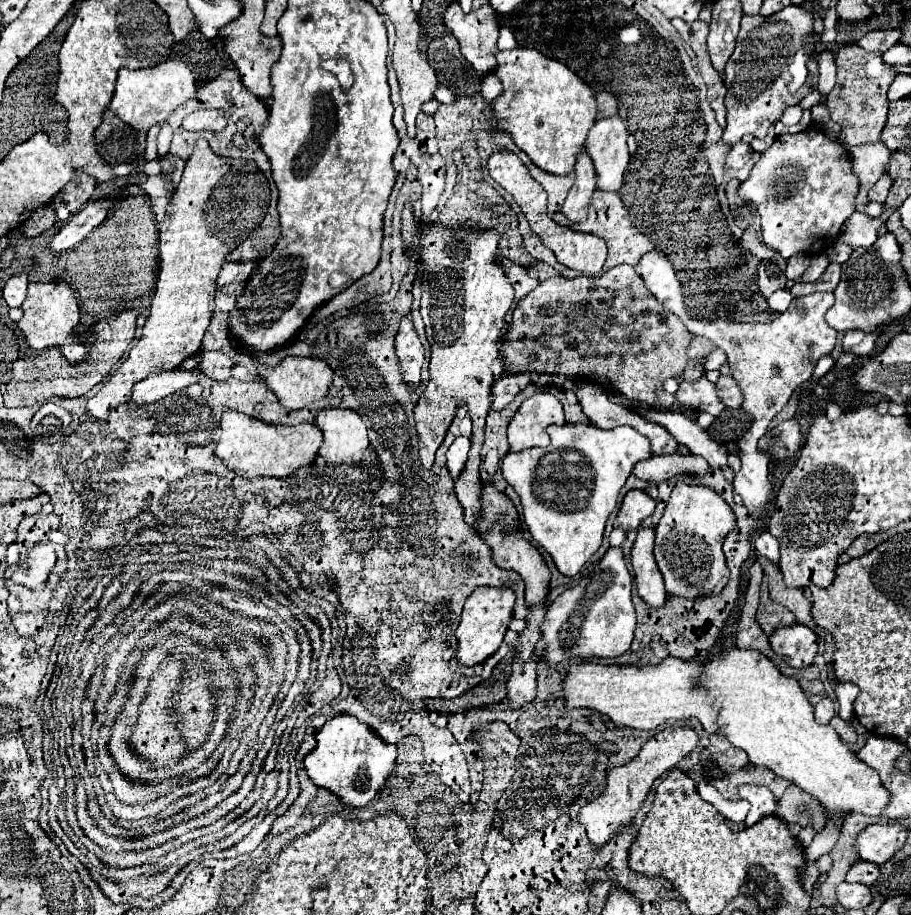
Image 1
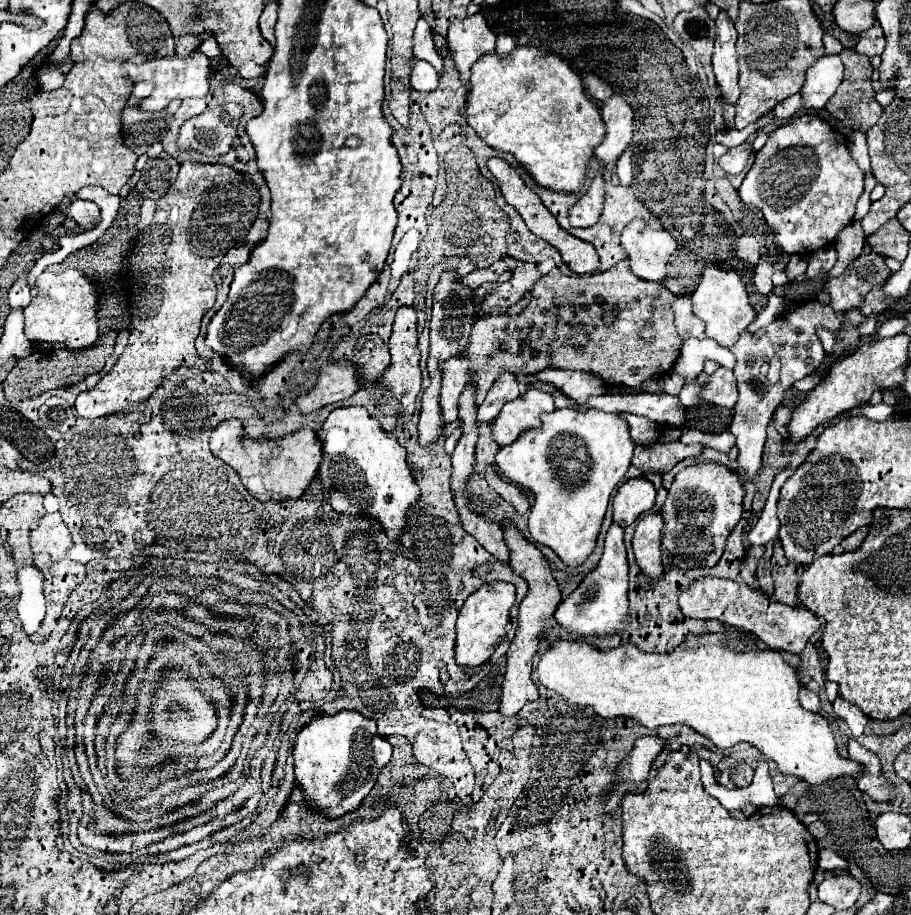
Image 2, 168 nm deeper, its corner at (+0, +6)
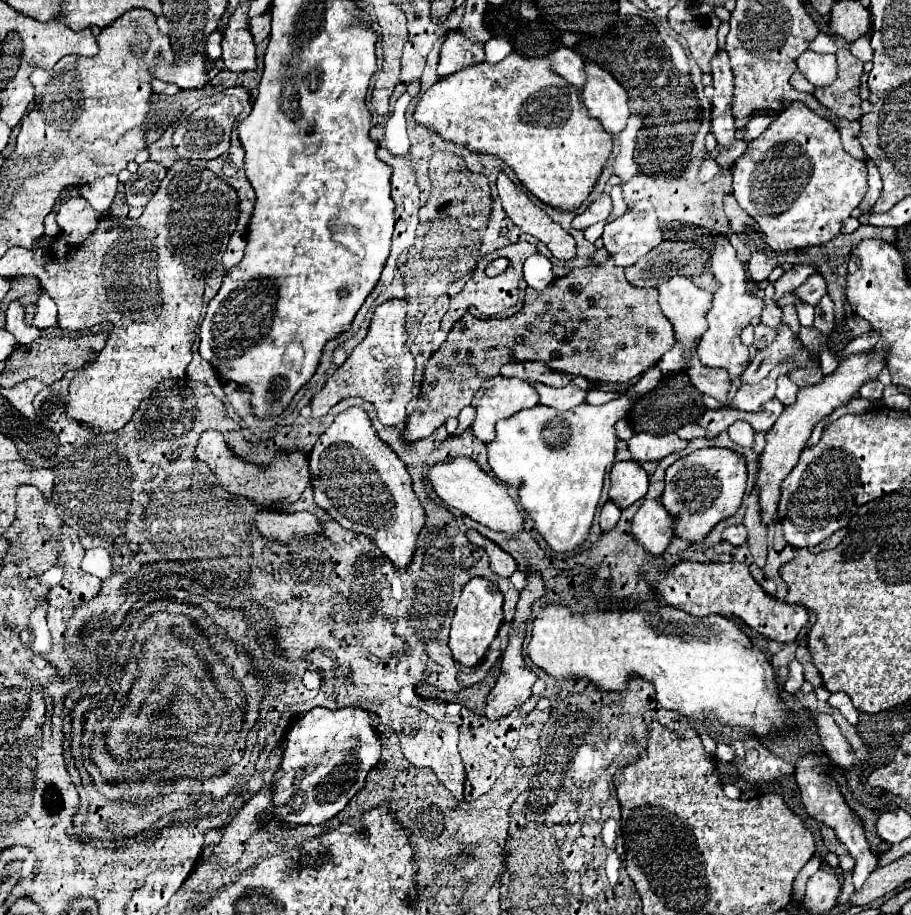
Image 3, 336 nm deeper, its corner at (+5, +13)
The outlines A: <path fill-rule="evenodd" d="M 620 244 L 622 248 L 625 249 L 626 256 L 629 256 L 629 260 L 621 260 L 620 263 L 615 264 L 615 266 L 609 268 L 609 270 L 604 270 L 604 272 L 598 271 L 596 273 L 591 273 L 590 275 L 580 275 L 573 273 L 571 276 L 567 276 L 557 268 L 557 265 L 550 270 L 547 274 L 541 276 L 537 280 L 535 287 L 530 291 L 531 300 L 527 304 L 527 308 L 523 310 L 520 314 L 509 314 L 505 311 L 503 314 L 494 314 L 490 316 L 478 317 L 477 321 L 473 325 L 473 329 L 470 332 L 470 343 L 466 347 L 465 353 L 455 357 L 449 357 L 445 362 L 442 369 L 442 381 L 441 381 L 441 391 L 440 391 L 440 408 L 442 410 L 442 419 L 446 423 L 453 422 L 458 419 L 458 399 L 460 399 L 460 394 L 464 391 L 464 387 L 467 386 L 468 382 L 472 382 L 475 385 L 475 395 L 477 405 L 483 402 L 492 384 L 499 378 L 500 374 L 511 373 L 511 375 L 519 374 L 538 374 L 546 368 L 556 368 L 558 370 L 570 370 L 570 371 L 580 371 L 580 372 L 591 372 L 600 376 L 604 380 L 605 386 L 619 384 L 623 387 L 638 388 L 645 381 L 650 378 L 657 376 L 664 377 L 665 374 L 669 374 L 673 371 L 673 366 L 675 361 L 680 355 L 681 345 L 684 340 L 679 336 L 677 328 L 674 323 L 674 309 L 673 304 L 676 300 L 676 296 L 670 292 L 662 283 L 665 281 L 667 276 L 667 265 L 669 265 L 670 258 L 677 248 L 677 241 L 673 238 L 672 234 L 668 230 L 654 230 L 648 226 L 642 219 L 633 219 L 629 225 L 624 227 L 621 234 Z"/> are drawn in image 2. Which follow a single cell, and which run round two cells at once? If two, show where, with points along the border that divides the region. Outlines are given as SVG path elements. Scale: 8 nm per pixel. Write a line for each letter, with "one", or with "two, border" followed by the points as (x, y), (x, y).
A: two, border (629, 260), (629, 269), (638, 277), (661, 284)

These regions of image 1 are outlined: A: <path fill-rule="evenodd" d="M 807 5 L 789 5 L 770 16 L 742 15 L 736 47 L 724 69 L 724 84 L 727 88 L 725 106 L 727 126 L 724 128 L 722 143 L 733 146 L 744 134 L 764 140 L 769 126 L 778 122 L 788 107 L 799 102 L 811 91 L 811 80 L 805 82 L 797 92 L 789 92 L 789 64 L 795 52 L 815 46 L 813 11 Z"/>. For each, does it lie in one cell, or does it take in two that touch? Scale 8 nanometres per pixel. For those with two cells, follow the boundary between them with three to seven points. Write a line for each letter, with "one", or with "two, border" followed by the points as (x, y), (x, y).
A: one

